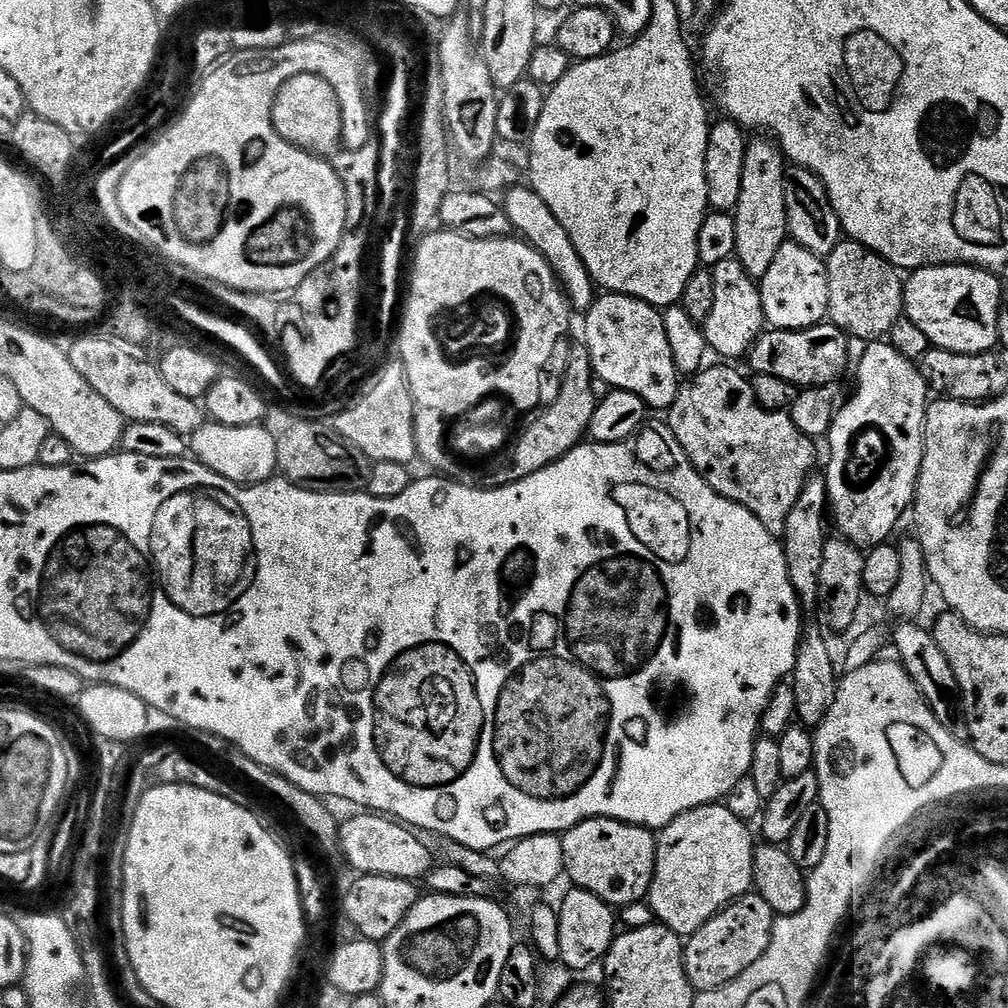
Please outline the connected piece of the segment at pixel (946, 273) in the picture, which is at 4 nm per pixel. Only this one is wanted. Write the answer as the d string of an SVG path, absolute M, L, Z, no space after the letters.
M933 264L909 276L904 280L904 315L926 333L931 347L958 354L982 354L997 347L999 276L970 264Z

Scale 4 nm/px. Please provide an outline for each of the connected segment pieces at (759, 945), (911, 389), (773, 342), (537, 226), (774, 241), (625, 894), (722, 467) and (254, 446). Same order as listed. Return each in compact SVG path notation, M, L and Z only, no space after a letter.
M754 890L714 914L695 934L687 937L684 946L684 969L693 989L697 993L709 992L738 978L766 950L777 919L770 902Z
M872 342L865 348L868 349L861 354L860 365L856 368L856 389L841 408L839 405L835 409L826 437L830 516L836 519L835 531L861 550L889 543L904 511L908 507L909 511L917 499L916 483L924 453L924 423L930 403L929 386L913 361L902 358L902 354L887 342Z
M831 322L816 324L793 332L765 330L746 353L746 361L756 374L786 378L797 390L829 386L848 368L849 337Z
M517 186L503 193L502 207L506 218L510 218L513 229L527 240L534 250L538 250L542 258L546 258L546 262L552 267L557 280L560 281L560 287L563 288L564 297L569 305L575 311L577 308L577 313L587 312L596 300L598 285L593 280L590 270L586 270L586 262L582 262L578 250L574 250L574 242L570 242L570 234L566 234L562 222L558 222L558 218L550 214L550 206L546 206L546 202L538 198L538 194L531 186Z
M771 139L748 140L748 149L742 170L742 194L738 194L738 206L734 210L736 218L736 255L742 262L746 274L760 281L770 270L774 254L789 239L786 218L786 198L784 197L784 170L786 157Z
M583 820L563 833L564 871L575 887L584 888L613 906L643 901L656 865L653 829L621 820Z
M708 366L695 373L691 377L692 384L685 383L676 396L676 401L672 403L671 408L667 409L666 416L668 417L666 417L666 423L669 430L674 434L674 438L678 438L678 446L682 446L686 458L690 458L694 470L704 477L704 481L719 496L734 502L738 506L742 506L746 510L750 510L750 514L754 514L754 518L758 518L758 522L762 522L762 526L766 526L766 530L770 530L774 534L783 533L784 523L790 514L790 506L794 506L794 502L798 502L798 494L802 494L804 485L810 476L808 471L811 470L812 463L816 460L816 448L812 445L815 444L813 437L802 434L802 430L798 430L798 426L794 426L791 415L787 411L768 412L765 408L761 408L758 401L756 401L751 379L747 375L744 377L738 369L732 368L736 366L724 367L728 368L711 368L711 366Z
M205 422L190 437L191 455L210 470L214 470L214 474L222 474L222 478L226 478L235 484L245 486L264 484L273 479L278 472L276 467L276 436L270 429L264 427L263 423L254 426L226 426L215 422Z

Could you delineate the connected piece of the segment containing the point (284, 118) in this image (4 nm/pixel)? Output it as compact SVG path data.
M298 70L280 81L273 91L271 106L271 125L283 143L310 158L333 165L336 157L345 151L343 138L342 110L338 94L330 86L323 73Z

